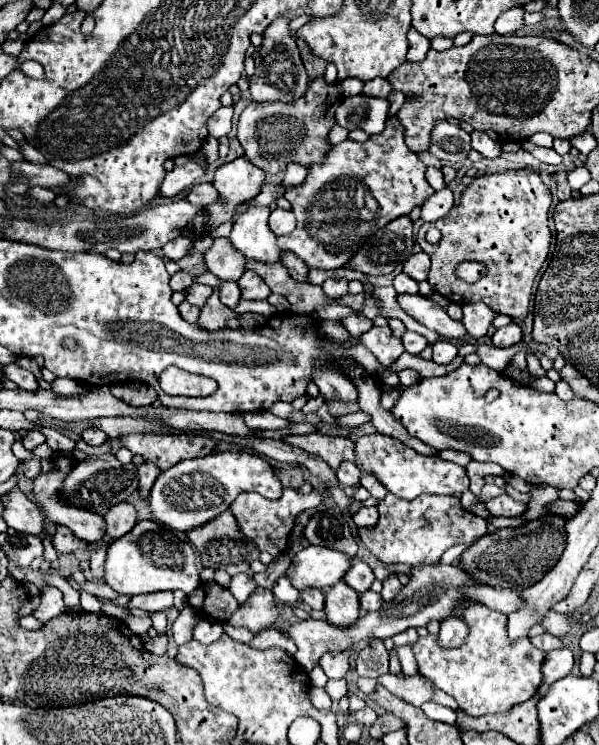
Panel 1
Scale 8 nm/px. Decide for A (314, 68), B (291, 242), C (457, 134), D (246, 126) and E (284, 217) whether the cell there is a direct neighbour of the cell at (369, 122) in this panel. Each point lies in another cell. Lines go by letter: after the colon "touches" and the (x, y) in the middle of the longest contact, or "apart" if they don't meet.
A: apart
B: touches (382, 131)
C: apart
D: touches (335, 110)
E: apart

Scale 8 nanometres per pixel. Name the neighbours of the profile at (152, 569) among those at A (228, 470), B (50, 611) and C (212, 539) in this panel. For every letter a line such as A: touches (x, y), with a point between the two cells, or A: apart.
A: touches (164, 524)
B: apart
C: touches (195, 551)

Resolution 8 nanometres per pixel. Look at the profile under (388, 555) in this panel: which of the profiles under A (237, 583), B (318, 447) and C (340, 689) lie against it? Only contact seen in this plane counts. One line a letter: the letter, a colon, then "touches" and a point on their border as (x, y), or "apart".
A: apart
B: apart
C: apart

